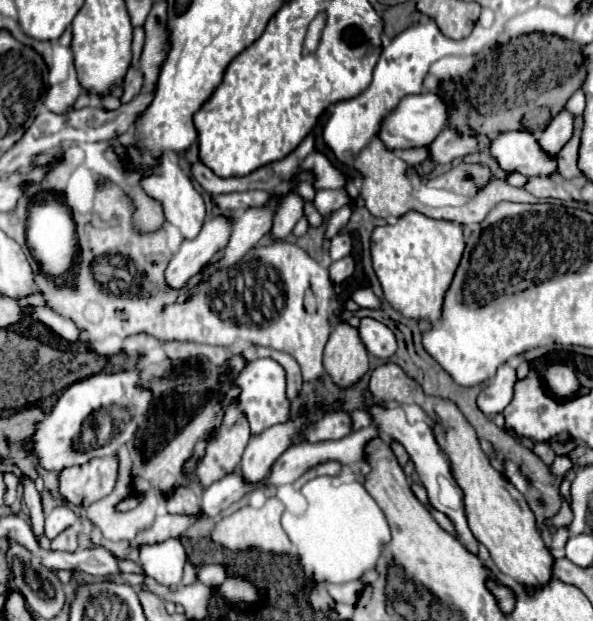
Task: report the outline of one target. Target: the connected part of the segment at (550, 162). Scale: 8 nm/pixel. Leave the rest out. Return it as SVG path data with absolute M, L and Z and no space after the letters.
M506 131L496 135L488 145L488 153L500 169L508 173L518 171L528 177L548 177L556 173L556 159L540 153L540 145L536 145L536 137L530 131Z

